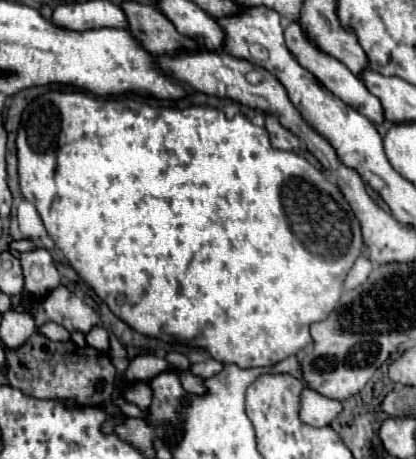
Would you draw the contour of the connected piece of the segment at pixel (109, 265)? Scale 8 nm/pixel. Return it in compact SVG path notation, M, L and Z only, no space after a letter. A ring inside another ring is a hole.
M74 90L74 91L47 91L43 93L41 97L33 99L31 101L31 117L29 117L29 105L25 107L23 115L21 115L21 125L19 125L19 133L17 133L17 159L19 159L19 187L23 199L31 201L41 219L43 219L43 225L45 225L45 231L47 235L53 239L55 247L67 257L69 265L79 273L79 277L111 307L111 311L121 319L125 321L129 327L133 327L135 331L143 333L143 335L149 335L149 337L159 337L159 339L179 339L179 341L185 341L189 345L195 345L195 347L203 347L207 349L213 359L221 361L221 363L235 363L243 369L249 369L249 367L265 367L265 365L273 365L289 355L295 355L299 349L305 349L307 345L311 345L311 335L309 335L309 325L311 323L317 323L317 321L323 321L337 305L339 297L341 297L341 289L343 289L343 279L347 275L347 271L353 267L355 259L361 255L363 251L363 239L355 239L353 235L353 227L351 227L351 219L349 219L349 211L343 207L343 203L335 197L337 195L337 187L333 183L329 183L325 179L325 175L315 169L305 157L299 157L297 153L293 151L279 151L279 149L273 149L271 143L269 143L269 135L265 131L265 127L257 127L253 125L245 115L237 113L233 119L227 119L225 113L221 109L215 109L215 107L201 107L201 105L191 105L187 109L176 109L169 107L153 107L149 103L143 103L143 101L137 101L137 99L109 99L109 101L99 101L98 97L94 97L91 93ZM291 197L291 217L287 213L287 203Z

